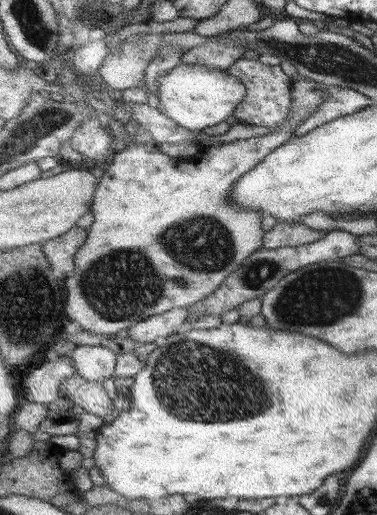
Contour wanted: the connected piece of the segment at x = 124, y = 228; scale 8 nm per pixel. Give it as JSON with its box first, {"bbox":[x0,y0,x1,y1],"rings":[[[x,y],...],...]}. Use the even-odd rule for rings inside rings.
{"bbox":[62,76,327,335],"rings":[[[307,76],[294,81],[292,92],[292,114],[284,124],[273,127],[274,133],[207,146],[192,161],[171,158],[159,146],[154,148],[151,144],[138,144],[134,140],[112,156],[96,191],[92,211],[94,222],[89,228],[88,239],[75,256],[77,267],[62,282],[68,290],[65,313],[69,321],[79,324],[84,331],[108,335],[132,328],[133,324],[174,308],[186,309],[216,292],[231,272],[263,248],[266,236],[262,230],[264,213],[238,209],[230,201],[230,194],[244,174],[252,172],[271,152],[293,138],[298,125],[327,97],[319,90],[319,83]],[[146,260],[150,260],[152,270],[146,268]]]}

